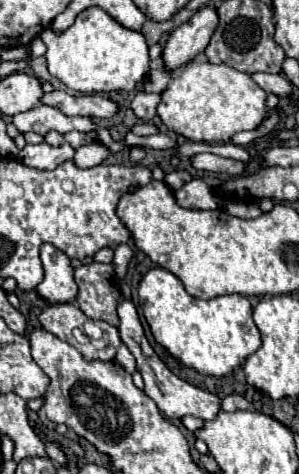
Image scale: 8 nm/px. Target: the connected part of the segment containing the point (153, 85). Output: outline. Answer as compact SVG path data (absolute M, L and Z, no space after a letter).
M160 66L160 68L152 68L148 72L148 76L144 78L144 90L146 92L162 92L168 84L168 80L172 78L170 74L170 68L168 66Z

